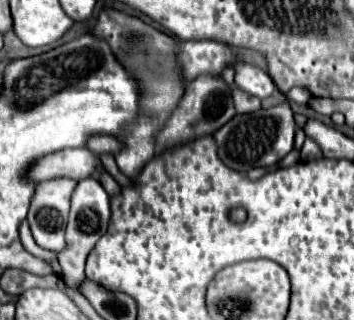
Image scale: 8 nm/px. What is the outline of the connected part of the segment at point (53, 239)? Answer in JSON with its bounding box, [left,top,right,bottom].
[27,179,77,251]

